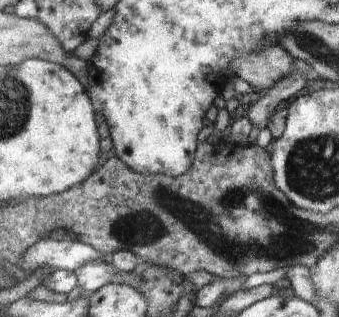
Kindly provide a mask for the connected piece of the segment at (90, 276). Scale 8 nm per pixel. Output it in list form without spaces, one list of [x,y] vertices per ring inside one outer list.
[[[97,258],[96,260],[84,263],[73,272],[75,272],[78,285],[83,290],[91,293],[111,282],[125,284],[138,289],[138,285],[144,280],[142,275],[119,271],[106,258],[103,260]]]

